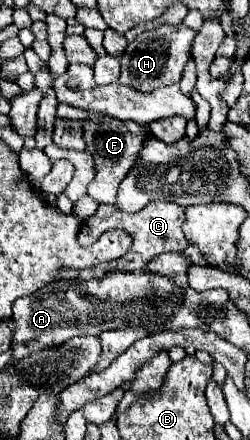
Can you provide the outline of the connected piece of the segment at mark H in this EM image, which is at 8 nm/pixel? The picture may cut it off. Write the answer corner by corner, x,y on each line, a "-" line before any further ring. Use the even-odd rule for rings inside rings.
183,22
177,26
163,24
155,30
141,32
133,42
129,42
129,46
125,48
125,52
121,56
119,82
125,86
131,86
135,90
143,90
143,92
179,82
181,74
183,74
183,66
191,58
191,46
193,46
195,34
197,34
197,30
187,28

